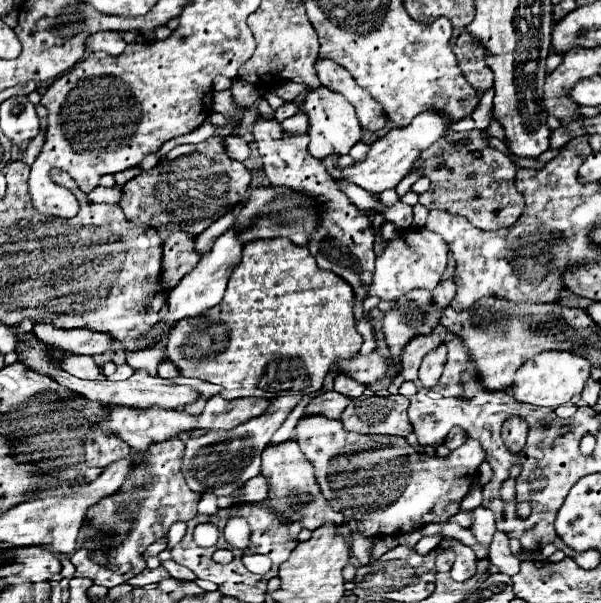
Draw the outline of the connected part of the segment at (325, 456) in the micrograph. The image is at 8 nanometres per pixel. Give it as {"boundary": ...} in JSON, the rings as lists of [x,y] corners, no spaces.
{"boundary":[[[324,416],[302,418],[296,426],[298,446],[304,450],[306,458],[314,464],[316,478],[328,480],[328,462],[340,456],[340,426],[338,420],[328,420]]]}

